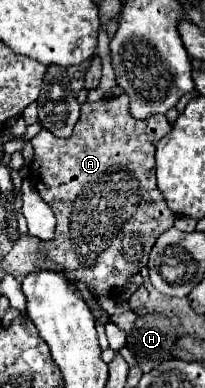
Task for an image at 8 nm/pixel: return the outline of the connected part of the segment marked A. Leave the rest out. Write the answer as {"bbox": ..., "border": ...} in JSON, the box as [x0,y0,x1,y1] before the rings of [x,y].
{"bbox":[29,92,175,308],"border":[[[123,92],[113,98],[83,104],[73,136],[57,138],[47,128],[41,128],[31,140],[35,158],[29,168],[29,180],[57,218],[55,238],[41,242],[37,254],[41,260],[51,260],[61,266],[65,274],[75,278],[75,284],[83,284],[91,292],[95,308],[99,308],[101,296],[109,296],[113,288],[125,286],[133,274],[147,266],[155,240],[173,226],[175,214],[155,186],[155,144],[169,130],[169,122],[163,114],[151,116],[149,120],[129,116],[129,96]]]}

